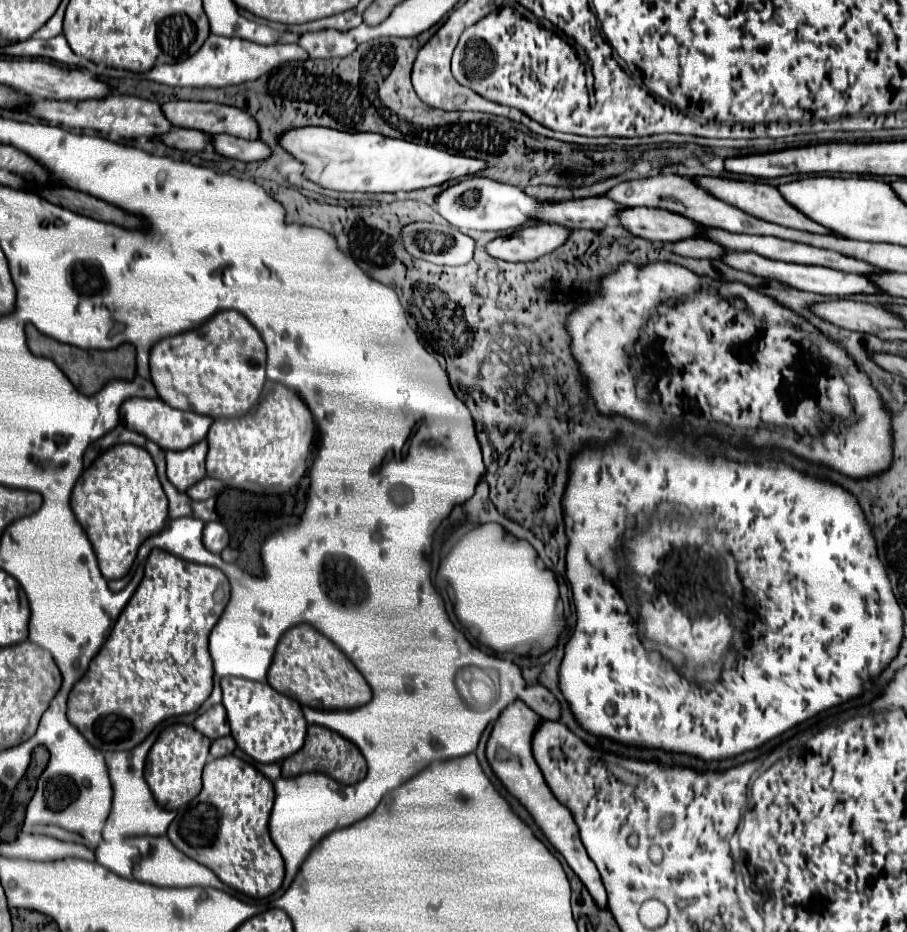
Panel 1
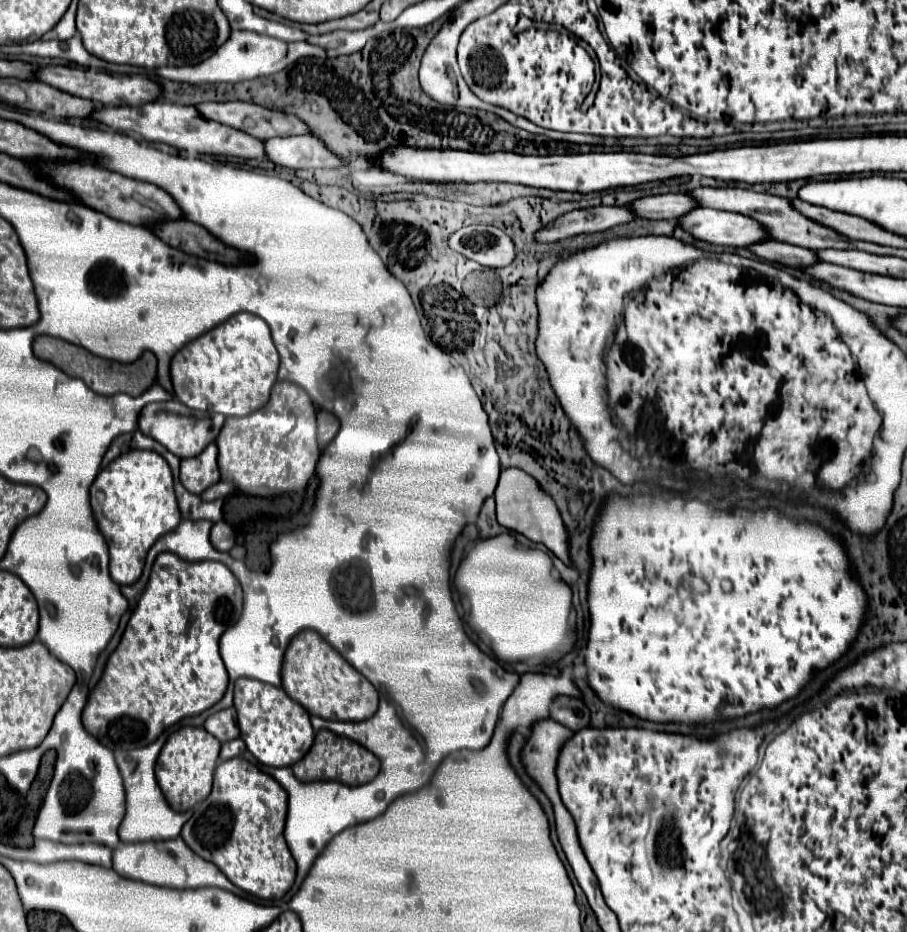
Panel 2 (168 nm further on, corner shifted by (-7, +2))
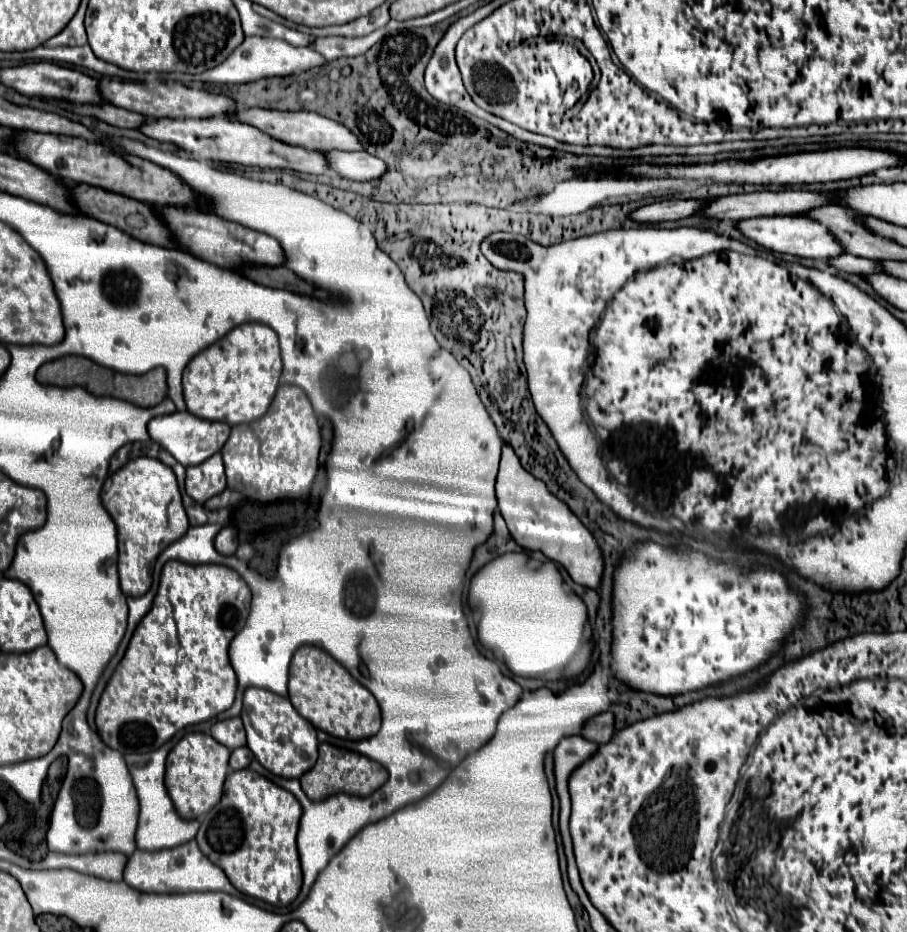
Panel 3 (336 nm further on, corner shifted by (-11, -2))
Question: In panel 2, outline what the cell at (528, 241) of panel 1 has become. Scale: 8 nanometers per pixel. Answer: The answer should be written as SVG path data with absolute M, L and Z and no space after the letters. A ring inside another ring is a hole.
M629 204L573 210L573 212L567 212L563 216L559 216L547 228L541 228L535 234L535 238L539 242L555 242L555 240L577 236L577 234L603 232L603 230L609 230L611 226L625 224L625 222L631 222L631 220L637 220L637 216L635 216L635 212Z

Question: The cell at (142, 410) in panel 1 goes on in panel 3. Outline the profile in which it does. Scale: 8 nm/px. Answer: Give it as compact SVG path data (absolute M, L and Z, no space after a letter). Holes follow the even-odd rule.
M185 410L185 412L173 412L173 414L163 414L153 418L147 430L151 440L163 446L167 452L171 452L183 466L195 466L223 448L223 444L229 438L231 426L225 422L211 422L211 420L197 418Z

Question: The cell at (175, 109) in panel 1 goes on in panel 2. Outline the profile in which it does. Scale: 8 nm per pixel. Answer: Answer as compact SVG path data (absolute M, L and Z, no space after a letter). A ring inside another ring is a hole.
M203 102L197 110L207 118L237 130L243 130L259 140L267 140L273 136L293 136L293 134L309 134L309 126L295 114L287 114L281 110L269 110L249 102Z

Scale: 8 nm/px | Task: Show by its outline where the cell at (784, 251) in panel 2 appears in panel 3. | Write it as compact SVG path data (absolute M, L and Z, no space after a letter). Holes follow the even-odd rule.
M839 254L835 258L827 258L827 264L837 268L839 272L847 272L847 274L873 274L873 272L881 272L877 260L857 258L857 256L851 256L851 254Z

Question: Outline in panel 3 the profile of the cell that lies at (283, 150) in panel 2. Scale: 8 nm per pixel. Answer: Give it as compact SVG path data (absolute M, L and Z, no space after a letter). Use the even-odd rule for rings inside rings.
M329 150L323 152L327 158L327 166L331 172L339 174L341 178L349 180L373 180L379 178L385 172L383 160L367 154L367 152L341 152L341 150Z

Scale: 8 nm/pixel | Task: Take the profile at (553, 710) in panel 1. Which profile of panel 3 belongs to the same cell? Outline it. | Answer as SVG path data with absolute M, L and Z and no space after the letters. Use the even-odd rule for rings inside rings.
M601 712L591 716L581 730L581 736L595 742L595 744L605 744L609 742L609 738L613 736L615 728L613 728L613 714L611 712Z

